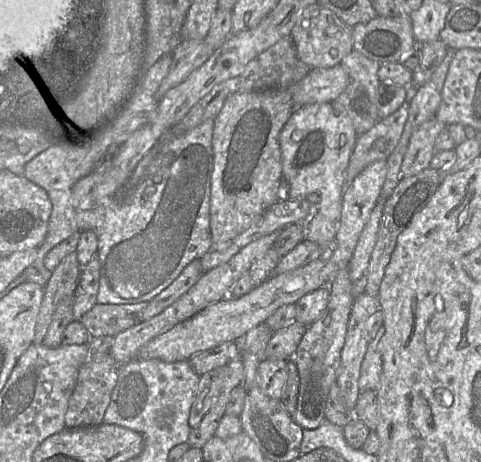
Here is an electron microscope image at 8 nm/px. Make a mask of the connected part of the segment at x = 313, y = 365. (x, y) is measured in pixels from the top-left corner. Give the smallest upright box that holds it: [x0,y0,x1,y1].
[293,269,353,429]

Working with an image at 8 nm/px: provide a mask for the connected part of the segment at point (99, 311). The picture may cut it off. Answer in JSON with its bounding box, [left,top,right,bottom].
[79,302,147,338]

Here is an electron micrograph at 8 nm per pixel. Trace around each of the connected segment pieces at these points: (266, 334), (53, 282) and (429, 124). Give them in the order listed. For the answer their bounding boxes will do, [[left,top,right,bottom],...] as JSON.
[[235,322,272,388],[32,251,81,344],[401,117,447,177]]

